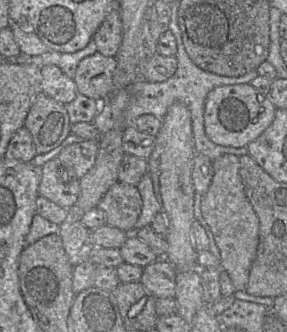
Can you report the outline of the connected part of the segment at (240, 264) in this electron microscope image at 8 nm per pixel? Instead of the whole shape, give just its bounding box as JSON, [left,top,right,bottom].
[201,154,259,290]

